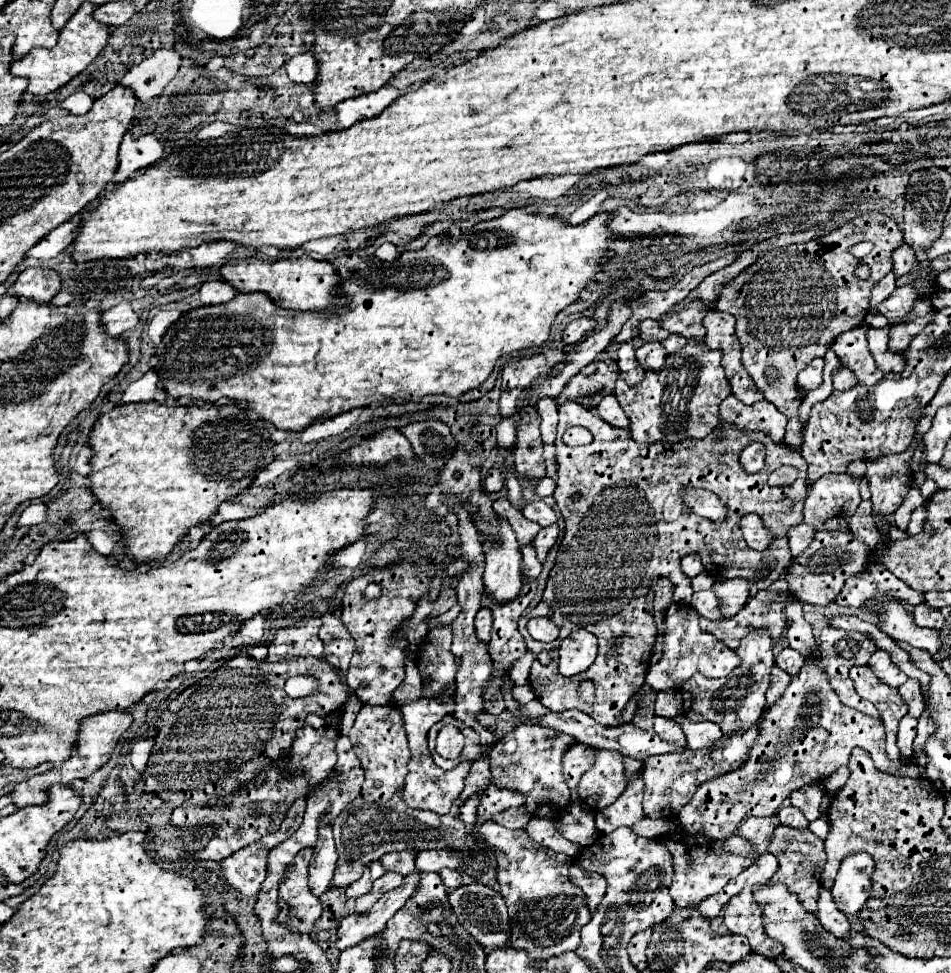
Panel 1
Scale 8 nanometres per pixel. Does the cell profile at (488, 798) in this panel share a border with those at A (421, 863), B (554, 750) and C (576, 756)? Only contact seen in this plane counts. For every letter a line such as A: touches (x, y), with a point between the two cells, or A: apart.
A: apart
B: touches (511, 789)
C: apart

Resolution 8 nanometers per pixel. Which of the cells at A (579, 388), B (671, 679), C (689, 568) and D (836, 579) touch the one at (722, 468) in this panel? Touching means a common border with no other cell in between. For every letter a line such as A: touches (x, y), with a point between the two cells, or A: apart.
A: touches (576, 402)
B: touches (646, 673)
C: touches (699, 557)
D: touches (784, 569)

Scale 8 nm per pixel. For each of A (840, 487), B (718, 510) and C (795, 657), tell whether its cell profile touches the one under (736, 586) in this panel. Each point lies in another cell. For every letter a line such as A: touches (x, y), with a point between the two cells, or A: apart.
A: apart
B: apart
C: apart

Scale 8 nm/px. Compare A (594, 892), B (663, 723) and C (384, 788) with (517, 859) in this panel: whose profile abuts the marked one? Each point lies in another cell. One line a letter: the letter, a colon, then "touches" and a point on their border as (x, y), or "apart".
A: touches (580, 888)
B: apart
C: touches (489, 844)

